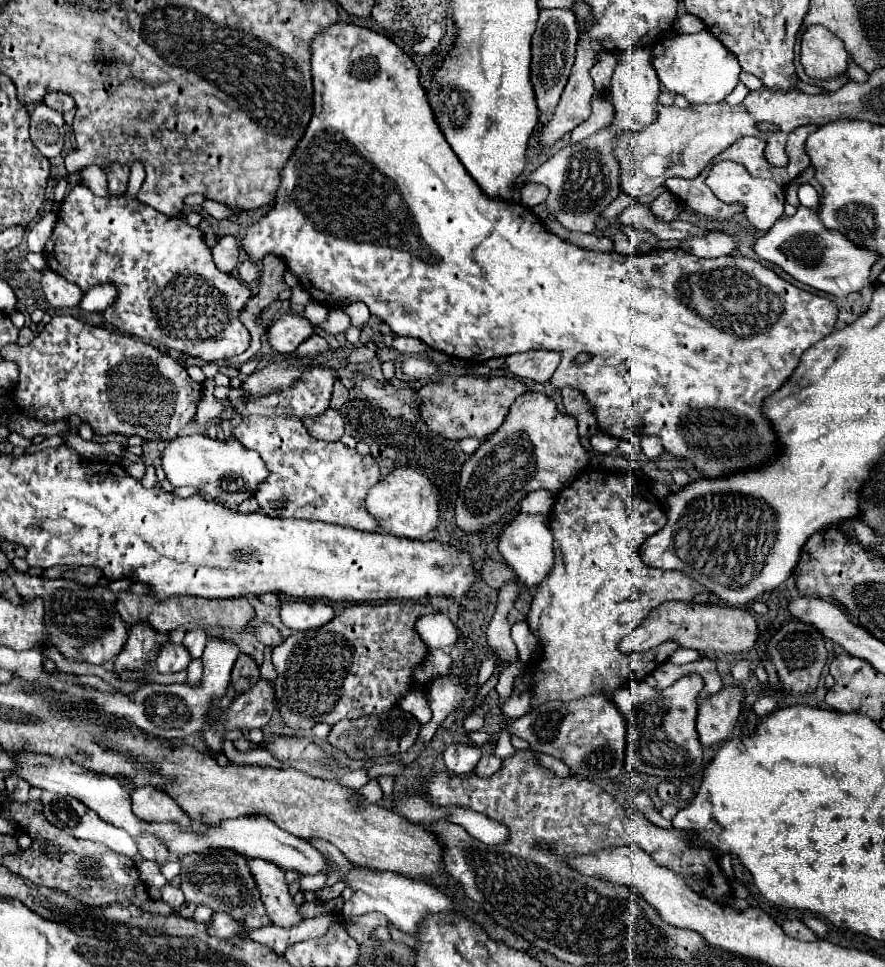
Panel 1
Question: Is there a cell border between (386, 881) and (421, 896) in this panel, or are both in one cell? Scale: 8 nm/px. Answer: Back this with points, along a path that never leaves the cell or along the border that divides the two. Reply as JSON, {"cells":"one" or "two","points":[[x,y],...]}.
{"cells":"one","points":[[403,891]]}

